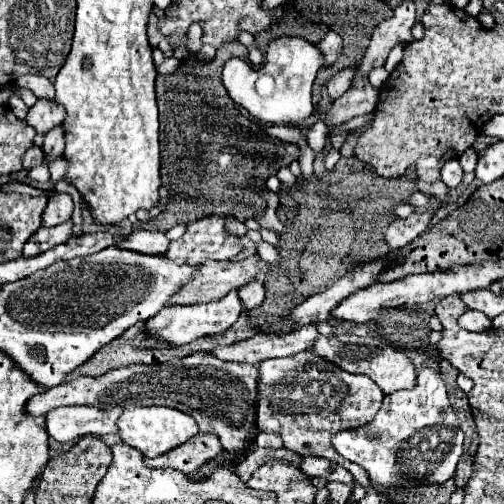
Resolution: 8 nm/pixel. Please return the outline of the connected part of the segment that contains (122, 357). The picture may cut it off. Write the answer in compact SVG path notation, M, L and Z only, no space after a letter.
M136 324L126 332L122 332L118 338L114 338L112 342L108 342L106 346L102 346L88 362L70 372L66 380L78 376L102 376L112 368L132 364L154 364L160 346L166 346L166 342L154 340L150 334L142 332L142 326Z

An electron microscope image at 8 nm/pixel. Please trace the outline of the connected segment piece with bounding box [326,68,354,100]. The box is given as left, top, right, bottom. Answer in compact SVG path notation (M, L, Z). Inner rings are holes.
M346 68L346 70L338 72L338 74L334 74L332 80L326 84L326 92L328 92L328 96L330 96L332 100L340 98L340 96L346 92L346 88L350 86L352 76L354 76L354 68Z

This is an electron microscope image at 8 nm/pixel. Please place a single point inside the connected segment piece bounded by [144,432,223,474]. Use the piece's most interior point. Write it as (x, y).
(188, 457)

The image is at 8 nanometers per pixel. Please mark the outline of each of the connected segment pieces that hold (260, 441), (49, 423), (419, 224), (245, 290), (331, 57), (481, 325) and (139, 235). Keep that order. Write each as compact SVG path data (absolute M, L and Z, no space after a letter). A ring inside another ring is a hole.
M260 432L260 434L256 436L256 444L262 446L262 448L276 450L276 448L281 448L282 439L278 434L266 434L266 432Z
M60 406L46 414L46 430L58 442L77 440L83 436L96 434L116 434L118 418L122 408L90 408L90 406Z
M414 212L404 220L390 222L390 226L386 228L386 234L384 234L390 250L402 248L402 246L410 244L412 240L416 240L418 236L422 236L424 230L428 228L430 218L432 218L430 212Z
M252 278L246 286L242 286L238 290L238 294L240 294L240 300L242 300L244 308L250 310L250 308L262 304L262 300L264 300L264 284L260 284L258 278Z
M330 30L330 32L324 36L324 40L318 42L318 46L320 46L320 50L324 50L326 64L332 66L332 64L338 60L338 56L342 54L342 36L338 36L334 30Z
M468 310L460 316L460 326L466 328L466 330L472 330L472 332L484 332L484 330L490 330L492 328L492 320L486 318L482 312L478 310Z
M134 230L126 242L118 242L116 246L128 250L142 250L144 254L160 254L170 248L170 240L162 230Z

